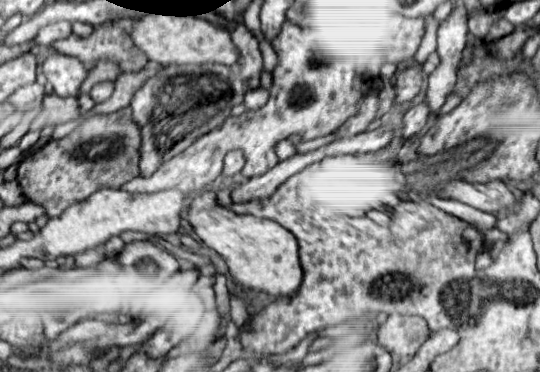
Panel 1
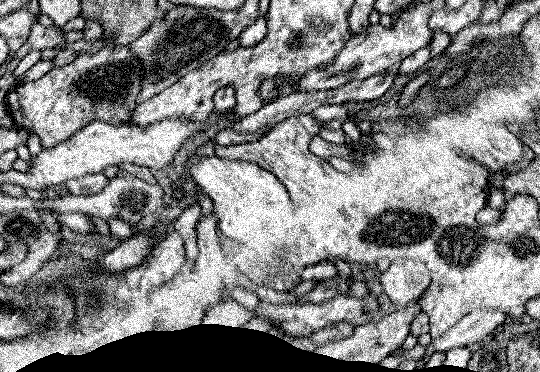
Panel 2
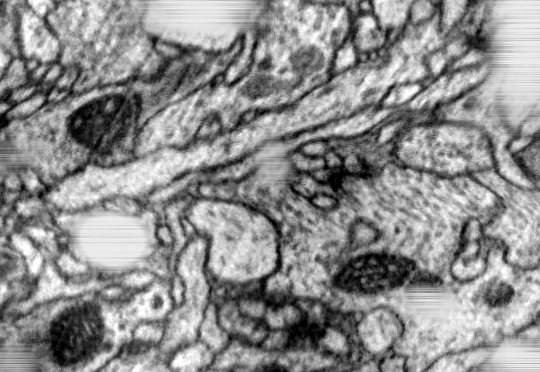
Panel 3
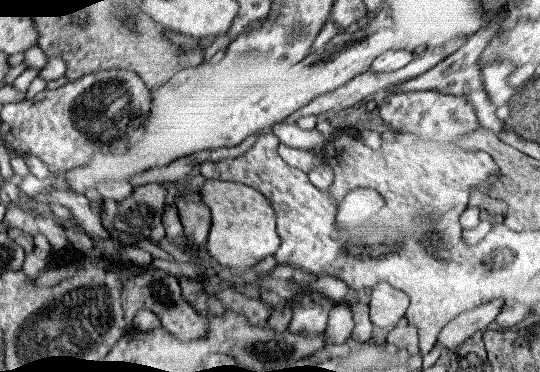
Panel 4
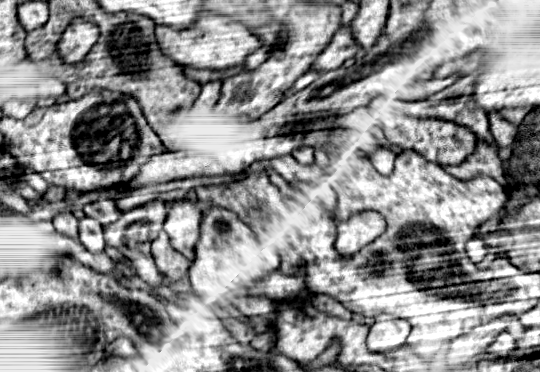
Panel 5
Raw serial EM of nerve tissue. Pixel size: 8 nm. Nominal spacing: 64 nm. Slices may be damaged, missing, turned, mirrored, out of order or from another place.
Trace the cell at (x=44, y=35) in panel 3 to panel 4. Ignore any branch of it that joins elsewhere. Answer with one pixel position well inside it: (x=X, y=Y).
(x=13, y=28)

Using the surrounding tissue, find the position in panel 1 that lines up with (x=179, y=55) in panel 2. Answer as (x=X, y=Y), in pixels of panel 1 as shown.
(x=183, y=118)

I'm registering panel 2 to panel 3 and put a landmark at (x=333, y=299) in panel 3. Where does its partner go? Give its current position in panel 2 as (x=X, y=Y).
(x=360, y=253)

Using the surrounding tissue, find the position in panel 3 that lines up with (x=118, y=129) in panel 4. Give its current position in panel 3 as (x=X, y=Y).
(x=121, y=144)

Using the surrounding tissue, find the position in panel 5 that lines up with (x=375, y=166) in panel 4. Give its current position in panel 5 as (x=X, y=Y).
(x=382, y=189)

